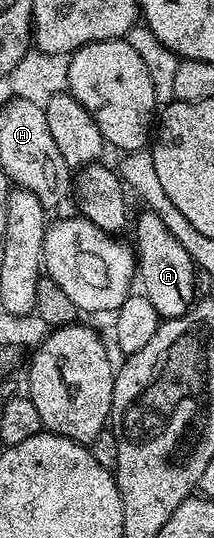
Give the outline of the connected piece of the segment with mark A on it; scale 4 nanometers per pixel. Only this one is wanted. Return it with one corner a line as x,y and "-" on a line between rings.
147,208
142,212
134,226
135,243
133,242
136,247
136,274
140,279
141,293
146,294
148,300
152,300
159,319
179,318
187,314
196,301
194,261
192,256
188,256
188,252
184,252
184,244
180,244
180,240
176,240
176,236
168,232
168,224
164,224
158,214

